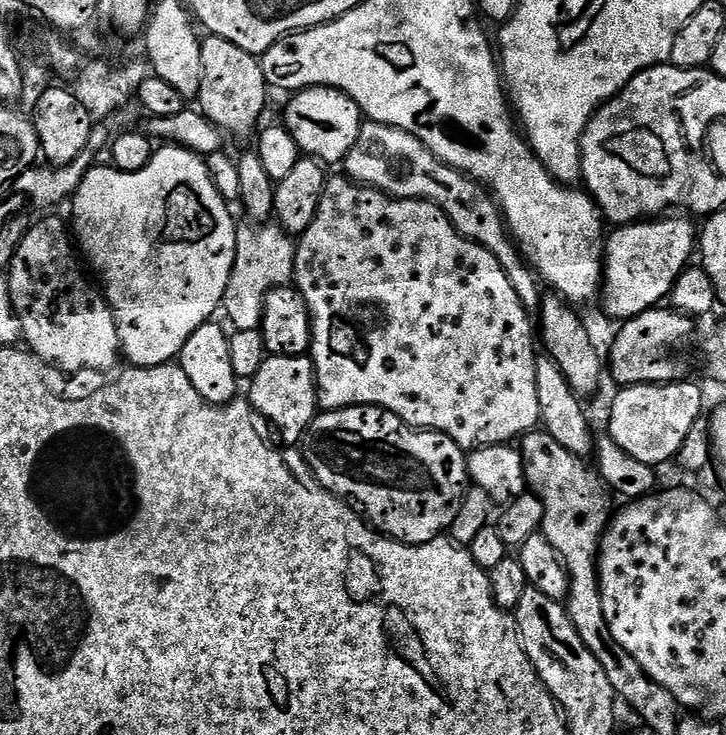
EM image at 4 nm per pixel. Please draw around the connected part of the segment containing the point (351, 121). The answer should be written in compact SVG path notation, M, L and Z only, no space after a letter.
M306 88L297 92L284 108L282 126L298 142L305 157L318 160L325 166L347 161L350 150L360 137L360 128L366 123L358 102L354 102L338 88Z

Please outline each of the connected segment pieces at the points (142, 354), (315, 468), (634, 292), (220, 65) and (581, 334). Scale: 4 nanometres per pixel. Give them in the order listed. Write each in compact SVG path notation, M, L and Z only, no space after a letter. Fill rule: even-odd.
M160 146L153 151L150 162L142 166L142 170L137 172L119 172L117 168L111 166L92 167L82 178L75 196L70 201L72 207L72 224L74 229L74 240L79 251L84 251L83 259L92 263L94 271L100 275L100 280L104 283L102 295L112 307L112 316L116 319L116 329L120 339L122 356L125 361L129 360L129 365L137 368L157 368L163 364L173 363L179 357L182 346L186 346L186 338L198 330L198 326L209 323L213 319L215 312L221 311L226 286L230 282L230 274L234 270L234 258L236 257L236 233L238 223L232 217L229 201L214 186L212 175L208 169L205 157L199 156L197 152L192 152L188 148L178 148L175 146Z
M357 406L324 410L302 441L304 460L320 487L340 497L377 532L405 544L429 544L451 529L469 487L468 457L446 434L417 430L386 408Z
M673 216L676 216L673 220L649 218L626 224L607 237L602 300L604 296L604 308L617 322L631 320L667 301L676 281L689 267L688 259L694 256L698 244L698 232L692 229L690 221L683 220L688 218Z
M211 34L205 35L200 41L200 57L202 86L198 97L199 111L204 113L215 128L229 137L251 137L261 123L260 115L263 114L270 95L260 60L242 50L242 46L234 46L234 42Z
M548 294L540 301L538 317L538 336L544 339L543 351L552 357L553 362L562 370L562 374L573 392L581 398L592 396L600 388L600 364L602 368L602 352L596 349L592 336L586 325L569 301L559 294Z

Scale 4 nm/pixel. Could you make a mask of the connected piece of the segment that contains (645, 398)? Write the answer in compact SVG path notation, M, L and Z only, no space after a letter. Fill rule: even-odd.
M673 382L670 384L633 384L619 389L612 413L608 416L607 435L630 458L643 464L659 466L678 454L690 426L701 419L704 396L696 384Z

